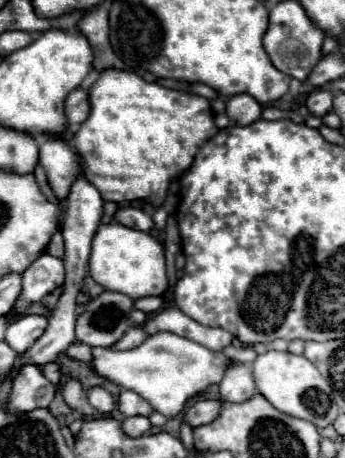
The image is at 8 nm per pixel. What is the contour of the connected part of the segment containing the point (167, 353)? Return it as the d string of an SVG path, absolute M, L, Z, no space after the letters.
M158 333L148 337L142 345L130 349L130 351L114 351L108 347L94 347L92 349L94 361L92 367L96 367L96 373L110 379L112 383L136 391L142 395L158 413L162 413L166 419L176 417L182 413L186 401L200 391L208 389L210 385L220 383L224 377L224 371L236 363L234 359L226 357L224 353L214 353L190 339L184 339L174 333Z

